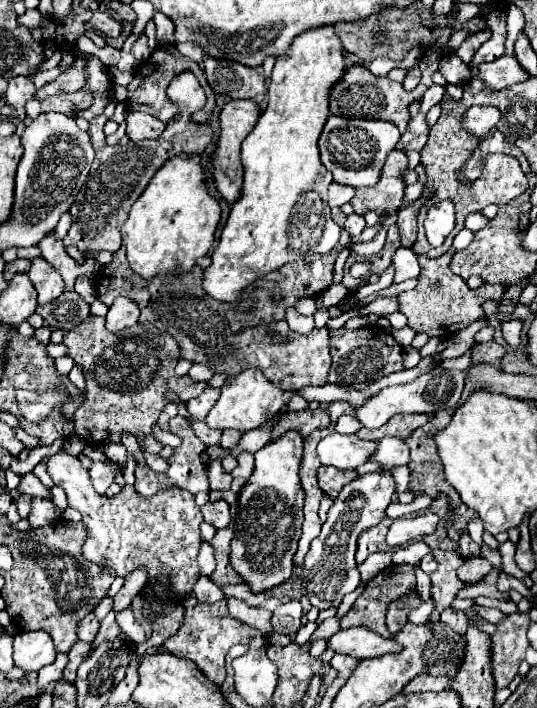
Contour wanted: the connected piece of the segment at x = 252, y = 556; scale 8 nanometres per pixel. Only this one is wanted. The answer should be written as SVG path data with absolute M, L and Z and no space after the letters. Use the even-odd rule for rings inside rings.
M288 432L284 438L278 438L276 442L260 448L254 458L254 474L238 494L238 514L234 524L230 564L242 582L250 586L252 594L260 594L290 578L292 558L298 550L304 504L304 490L298 478L302 438L296 432Z

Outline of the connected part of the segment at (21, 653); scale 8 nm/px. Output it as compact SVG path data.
M18 632L14 636L14 664L24 672L38 672L54 658L56 650L46 632Z

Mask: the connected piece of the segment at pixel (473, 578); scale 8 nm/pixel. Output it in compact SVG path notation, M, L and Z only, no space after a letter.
M470 558L470 560L464 560L464 564L458 568L458 578L462 582L478 582L490 570L492 570L492 564L488 560L484 560L484 558Z

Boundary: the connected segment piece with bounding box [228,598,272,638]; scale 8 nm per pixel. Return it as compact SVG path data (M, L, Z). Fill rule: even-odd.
M234 598L228 600L228 606L230 606L230 614L236 620L240 620L240 622L252 626L252 628L256 628L258 632L262 632L264 638L268 638L272 634L272 624L270 624L270 616L272 614L268 610L264 610L264 608L250 608L244 602L234 600Z

